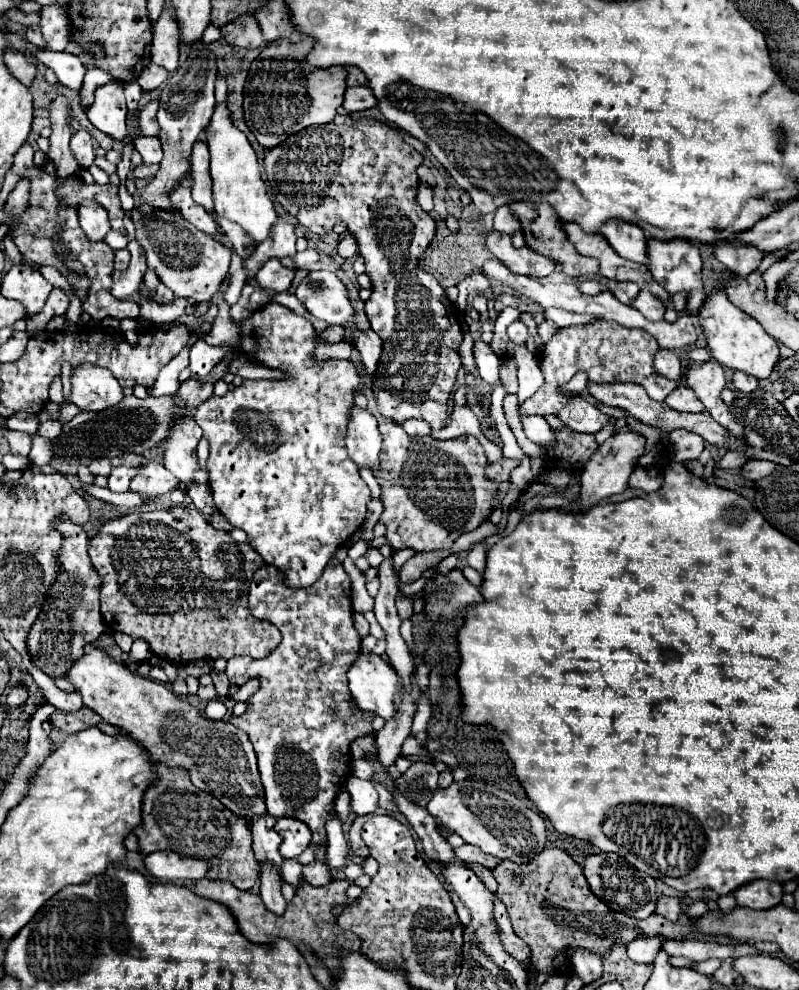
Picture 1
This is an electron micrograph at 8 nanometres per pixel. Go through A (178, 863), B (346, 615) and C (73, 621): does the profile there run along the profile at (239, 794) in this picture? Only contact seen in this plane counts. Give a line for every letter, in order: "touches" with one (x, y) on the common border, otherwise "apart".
A: apart
B: touches (256, 759)
C: touches (77, 659)

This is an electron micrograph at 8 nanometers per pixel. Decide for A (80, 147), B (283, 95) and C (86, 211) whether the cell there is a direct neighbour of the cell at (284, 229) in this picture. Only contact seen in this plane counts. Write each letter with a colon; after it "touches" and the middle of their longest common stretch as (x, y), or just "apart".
A: apart
B: apart
C: apart

